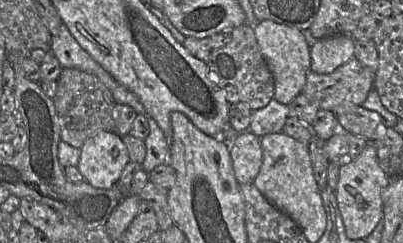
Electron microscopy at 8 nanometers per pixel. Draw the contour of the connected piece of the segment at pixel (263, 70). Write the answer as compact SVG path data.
M241 25L232 31L231 41L222 48L213 50L207 67L216 84L225 91L230 104L247 103L254 111L264 108L274 98L273 75L260 51L254 28Z

